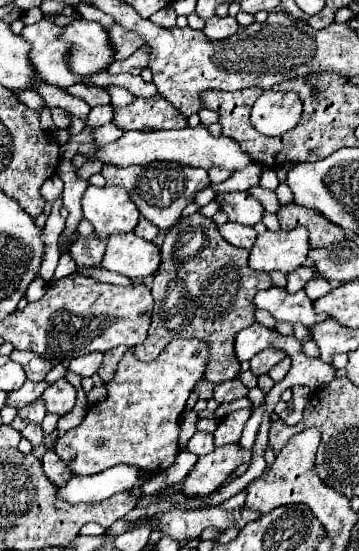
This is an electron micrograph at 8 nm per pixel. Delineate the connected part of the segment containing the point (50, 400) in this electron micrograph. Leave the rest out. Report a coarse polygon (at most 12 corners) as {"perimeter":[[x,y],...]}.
{"perimeter":[[57,380],[45,390],[49,414],[63,416],[75,404],[75,388]]}

